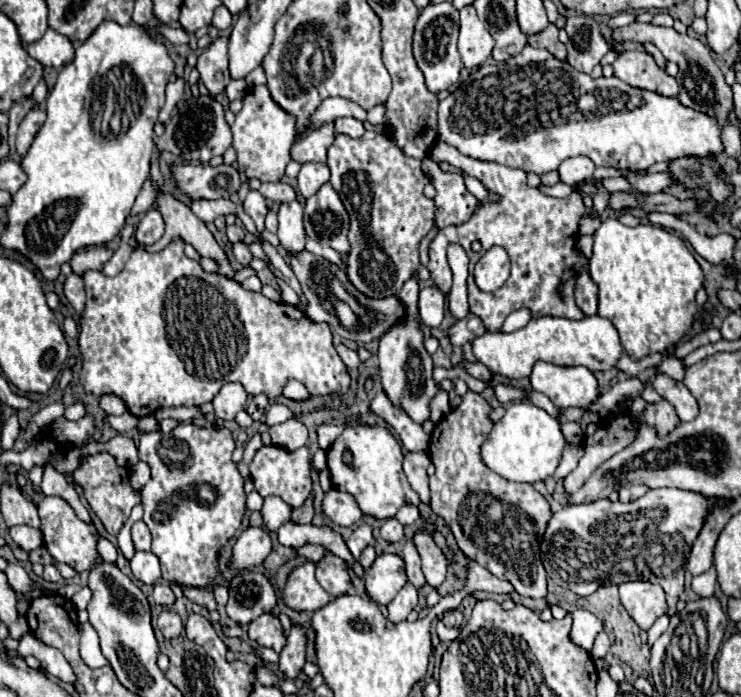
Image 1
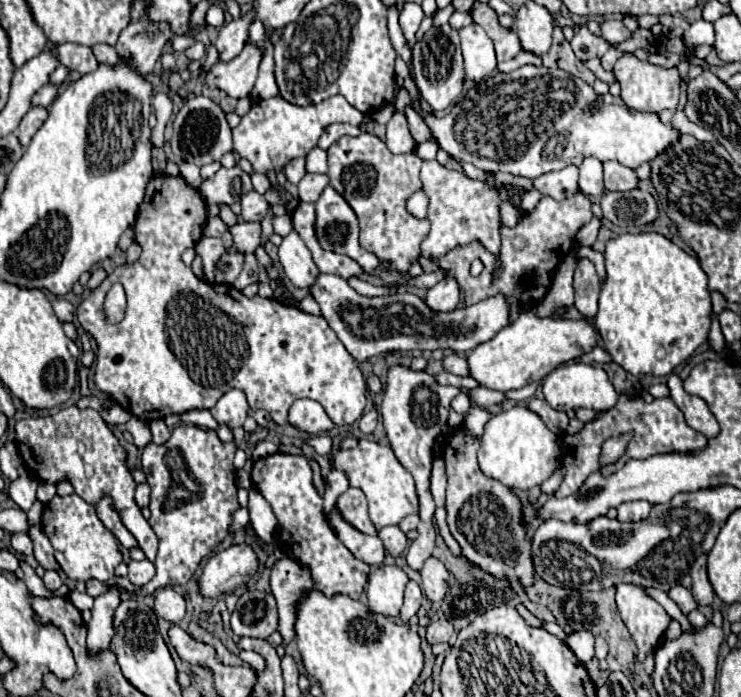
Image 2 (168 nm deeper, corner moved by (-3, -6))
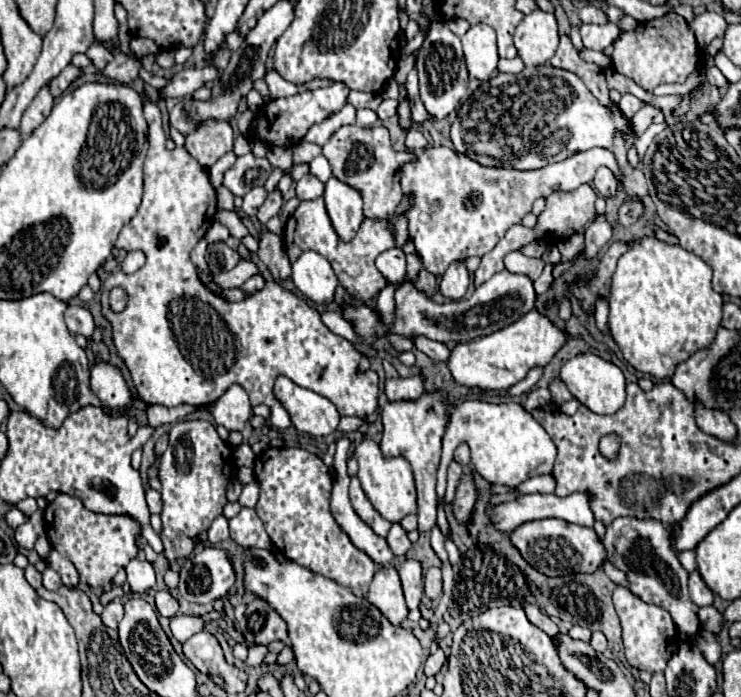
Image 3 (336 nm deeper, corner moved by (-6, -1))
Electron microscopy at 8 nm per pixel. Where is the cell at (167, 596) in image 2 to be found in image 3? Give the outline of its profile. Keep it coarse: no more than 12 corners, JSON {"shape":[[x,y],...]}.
{"shape":[[168,590],[156,594],[156,608],[162,616],[172,618],[178,602]]}

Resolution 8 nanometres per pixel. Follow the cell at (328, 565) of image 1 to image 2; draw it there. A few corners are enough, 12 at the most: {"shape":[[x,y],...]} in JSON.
{"shape":[[305,455],[257,459],[279,549],[327,597],[359,599],[369,565],[333,533]]}

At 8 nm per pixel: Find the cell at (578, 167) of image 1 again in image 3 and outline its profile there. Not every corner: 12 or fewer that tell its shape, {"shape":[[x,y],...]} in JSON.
{"shape":[[598,168],[594,188],[612,198],[618,192],[618,180],[610,168]]}

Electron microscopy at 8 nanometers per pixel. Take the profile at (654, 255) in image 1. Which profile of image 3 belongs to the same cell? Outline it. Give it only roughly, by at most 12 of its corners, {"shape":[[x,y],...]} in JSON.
{"shape":[[646,236],[618,260],[610,334],[644,374],[672,378],[708,348],[712,268]]}

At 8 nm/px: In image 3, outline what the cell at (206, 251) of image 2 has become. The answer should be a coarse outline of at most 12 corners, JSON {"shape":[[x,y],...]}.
{"shape":[[214,222],[206,232],[208,244],[226,242],[228,228]]}

